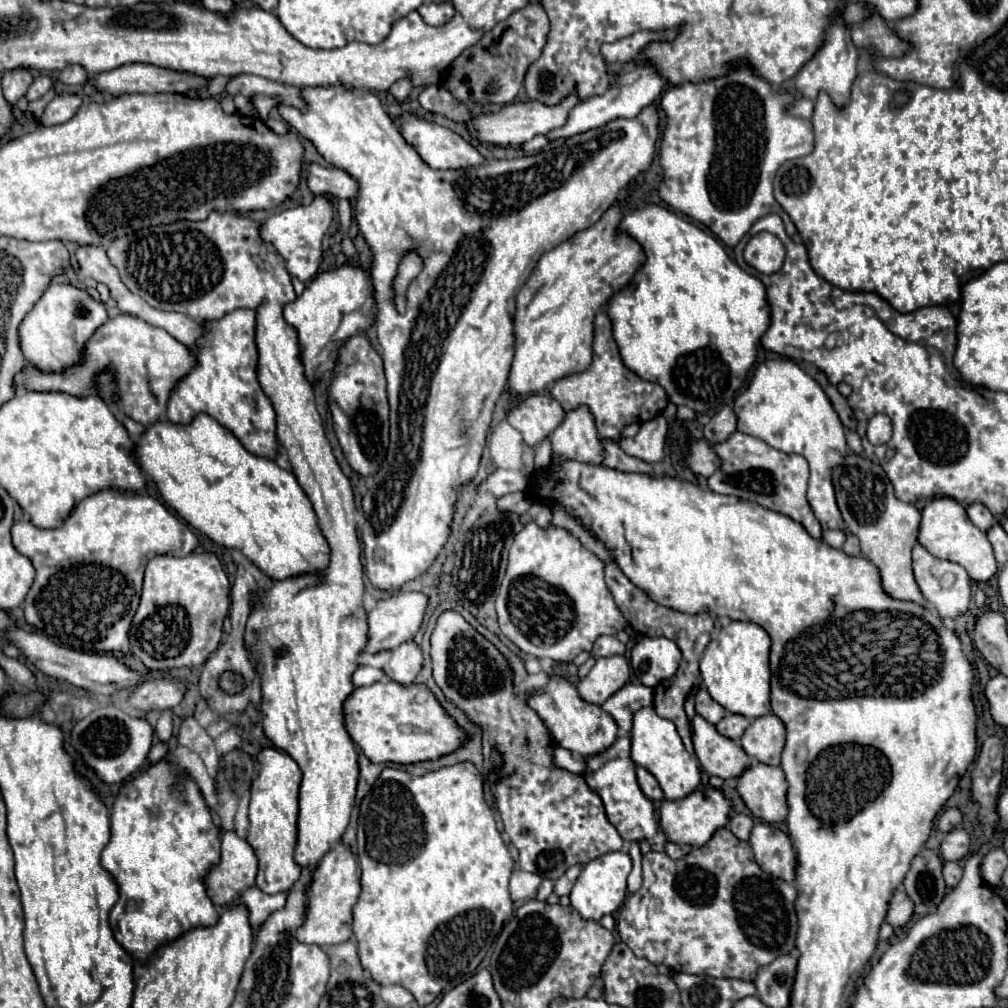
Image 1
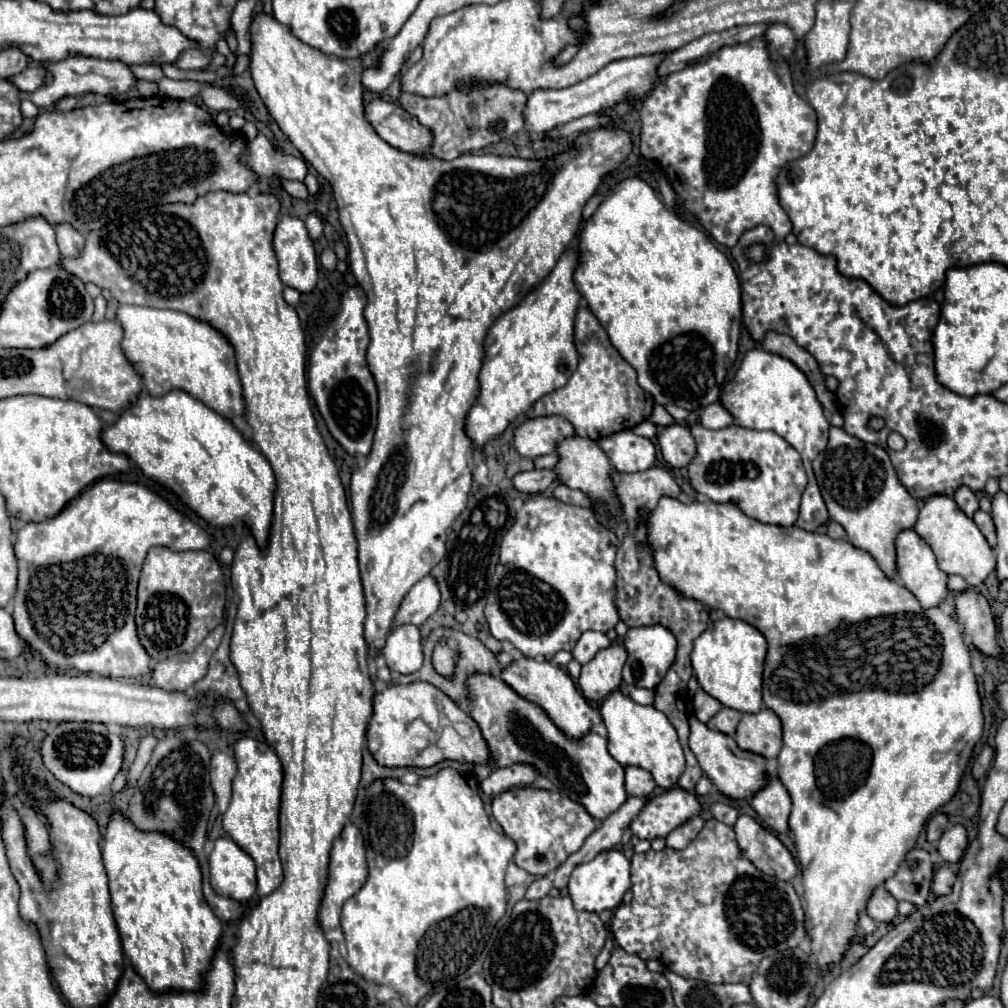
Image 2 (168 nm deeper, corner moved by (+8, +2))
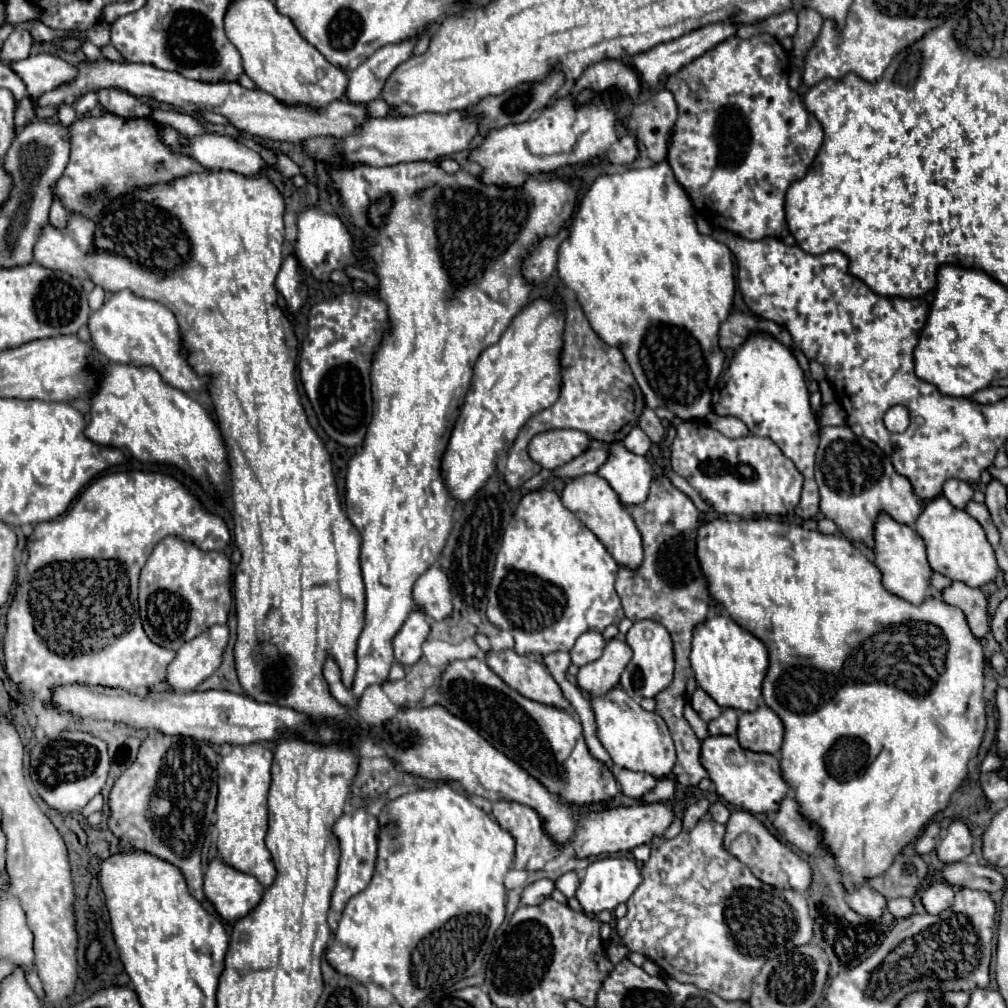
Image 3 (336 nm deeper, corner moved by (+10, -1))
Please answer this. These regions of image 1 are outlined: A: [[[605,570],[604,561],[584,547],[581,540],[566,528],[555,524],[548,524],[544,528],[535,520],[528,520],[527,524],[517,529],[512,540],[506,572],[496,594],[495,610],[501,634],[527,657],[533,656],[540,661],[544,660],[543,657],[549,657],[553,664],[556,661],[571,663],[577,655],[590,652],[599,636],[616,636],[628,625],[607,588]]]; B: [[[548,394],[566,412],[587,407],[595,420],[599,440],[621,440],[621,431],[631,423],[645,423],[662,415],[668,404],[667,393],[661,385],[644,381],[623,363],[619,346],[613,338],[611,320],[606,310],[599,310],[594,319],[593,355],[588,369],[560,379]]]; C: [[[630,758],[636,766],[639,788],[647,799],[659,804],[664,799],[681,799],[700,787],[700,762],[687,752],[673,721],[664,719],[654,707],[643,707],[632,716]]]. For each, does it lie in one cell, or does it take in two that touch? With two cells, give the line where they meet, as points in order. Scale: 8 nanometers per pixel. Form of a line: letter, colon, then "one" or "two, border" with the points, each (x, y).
A: one
B: one
C: two, border (636, 766), (644, 766), (654, 776), (664, 798)

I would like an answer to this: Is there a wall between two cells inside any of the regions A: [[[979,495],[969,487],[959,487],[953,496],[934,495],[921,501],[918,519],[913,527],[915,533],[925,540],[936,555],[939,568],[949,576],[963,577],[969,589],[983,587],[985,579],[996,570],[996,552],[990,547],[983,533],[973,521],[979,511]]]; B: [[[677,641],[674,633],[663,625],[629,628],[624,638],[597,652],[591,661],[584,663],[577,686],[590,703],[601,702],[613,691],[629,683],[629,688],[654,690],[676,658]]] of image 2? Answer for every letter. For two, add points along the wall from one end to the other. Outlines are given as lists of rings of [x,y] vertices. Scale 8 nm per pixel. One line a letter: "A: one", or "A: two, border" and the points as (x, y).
A: two, border (953, 496), (954, 502), (972, 518)
B: two, border (620, 642), (626, 651), (626, 658), (621, 670), (621, 681), (623, 684)

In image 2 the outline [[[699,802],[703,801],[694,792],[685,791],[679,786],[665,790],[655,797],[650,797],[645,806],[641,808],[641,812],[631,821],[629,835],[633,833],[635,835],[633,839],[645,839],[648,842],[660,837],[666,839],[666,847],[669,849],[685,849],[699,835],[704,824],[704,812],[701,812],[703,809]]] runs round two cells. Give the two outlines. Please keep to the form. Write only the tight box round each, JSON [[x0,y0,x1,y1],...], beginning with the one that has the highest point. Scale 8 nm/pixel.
[[629,786,704,842],[666,816,705,850]]

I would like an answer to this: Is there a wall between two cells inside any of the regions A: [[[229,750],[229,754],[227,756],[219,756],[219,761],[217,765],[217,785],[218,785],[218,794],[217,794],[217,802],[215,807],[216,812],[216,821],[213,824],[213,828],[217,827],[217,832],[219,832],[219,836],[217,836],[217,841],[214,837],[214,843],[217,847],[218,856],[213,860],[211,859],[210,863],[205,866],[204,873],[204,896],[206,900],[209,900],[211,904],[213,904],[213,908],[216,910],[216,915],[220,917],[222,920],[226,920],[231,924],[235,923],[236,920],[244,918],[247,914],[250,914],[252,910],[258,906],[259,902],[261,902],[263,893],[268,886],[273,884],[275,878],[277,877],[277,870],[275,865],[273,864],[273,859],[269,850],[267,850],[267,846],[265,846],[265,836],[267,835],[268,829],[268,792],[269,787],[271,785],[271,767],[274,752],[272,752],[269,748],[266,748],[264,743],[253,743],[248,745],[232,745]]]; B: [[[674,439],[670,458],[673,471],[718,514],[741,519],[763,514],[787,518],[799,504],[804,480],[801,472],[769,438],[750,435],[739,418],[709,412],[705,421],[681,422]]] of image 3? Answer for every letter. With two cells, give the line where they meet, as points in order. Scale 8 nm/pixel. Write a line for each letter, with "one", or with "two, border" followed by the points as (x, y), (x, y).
A: two, border (217, 857), (231, 867), (249, 873), (266, 888)
B: two, border (704, 421), (728, 437), (749, 435)

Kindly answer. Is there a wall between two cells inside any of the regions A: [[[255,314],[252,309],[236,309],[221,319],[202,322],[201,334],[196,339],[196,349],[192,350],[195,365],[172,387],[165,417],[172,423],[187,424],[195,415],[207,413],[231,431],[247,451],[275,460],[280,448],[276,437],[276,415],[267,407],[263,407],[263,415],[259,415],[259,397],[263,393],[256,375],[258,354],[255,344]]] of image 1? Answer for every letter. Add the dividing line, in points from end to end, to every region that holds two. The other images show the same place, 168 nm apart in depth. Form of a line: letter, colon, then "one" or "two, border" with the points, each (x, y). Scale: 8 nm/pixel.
A: one

